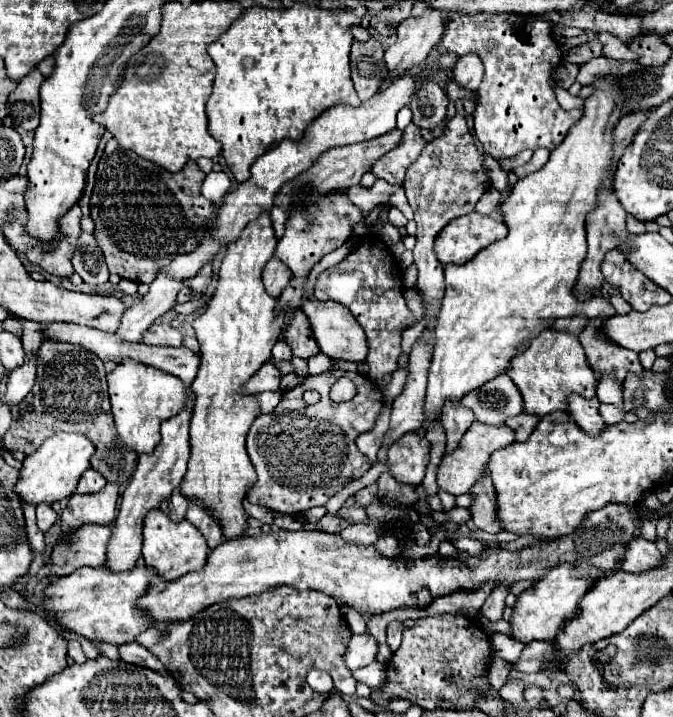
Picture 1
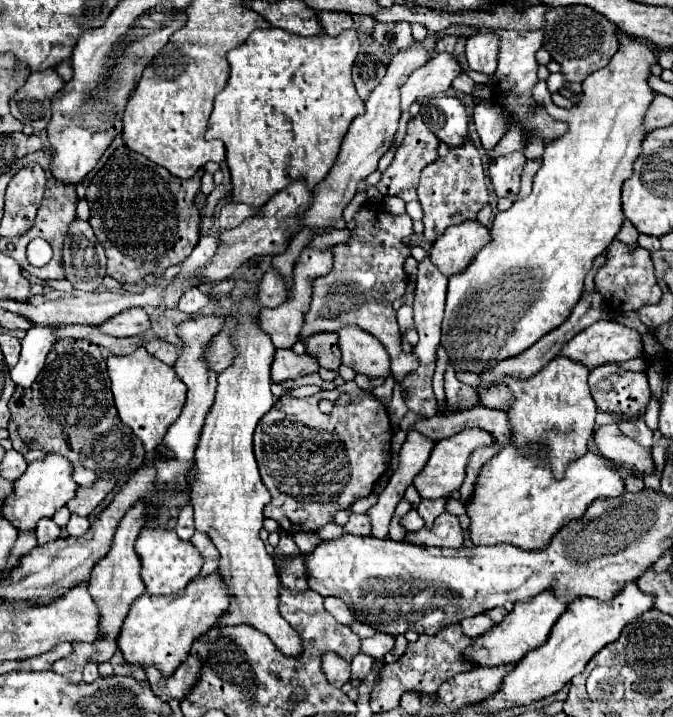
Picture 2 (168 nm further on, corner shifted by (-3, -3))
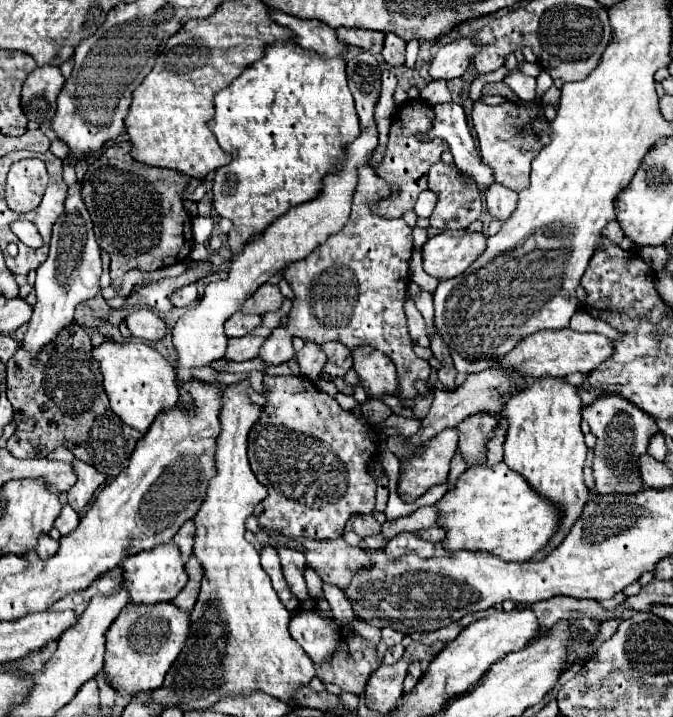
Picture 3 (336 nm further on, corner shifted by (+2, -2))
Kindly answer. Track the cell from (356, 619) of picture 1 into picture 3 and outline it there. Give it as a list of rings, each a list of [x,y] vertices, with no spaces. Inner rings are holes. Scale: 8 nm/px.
[[[305,571],[305,583],[307,583],[307,589],[309,589],[309,595],[313,597],[313,601],[315,603],[319,603],[321,601],[321,595],[323,595],[323,591],[321,591],[321,579],[319,579],[319,575],[315,575],[313,571]]]

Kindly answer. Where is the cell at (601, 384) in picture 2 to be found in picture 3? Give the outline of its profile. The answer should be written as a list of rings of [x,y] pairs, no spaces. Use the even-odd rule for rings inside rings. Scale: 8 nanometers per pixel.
[[[607,393],[597,395],[591,405],[583,407],[583,421],[589,423],[591,433],[597,437],[595,459],[593,459],[593,475],[595,475],[595,493],[635,493],[645,485],[639,479],[639,471],[635,467],[635,459],[647,451],[647,441],[653,433],[657,433],[657,425],[651,415],[635,407],[629,399]]]

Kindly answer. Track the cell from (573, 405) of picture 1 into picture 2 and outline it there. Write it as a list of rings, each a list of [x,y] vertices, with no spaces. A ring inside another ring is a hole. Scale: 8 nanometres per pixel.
[[[608,424],[608,426],[598,428],[594,432],[594,442],[606,458],[632,468],[632,472],[640,478],[656,470],[654,460],[652,460],[652,448],[644,448],[636,444],[634,440],[626,438],[620,432],[618,424]]]

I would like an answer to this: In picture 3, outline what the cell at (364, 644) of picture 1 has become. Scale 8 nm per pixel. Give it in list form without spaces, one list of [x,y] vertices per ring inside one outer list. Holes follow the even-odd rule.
[[[389,627],[381,629],[381,641],[383,641],[387,647],[393,647],[393,645],[401,643],[401,639],[403,639],[403,633],[399,633],[399,631],[395,631],[395,629],[389,629]]]

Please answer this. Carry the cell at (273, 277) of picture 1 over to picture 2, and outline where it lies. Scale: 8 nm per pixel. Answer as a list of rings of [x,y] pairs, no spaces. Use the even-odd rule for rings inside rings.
[[[268,270],[260,282],[260,306],[276,308],[286,300],[286,286],[284,280],[274,272]]]

